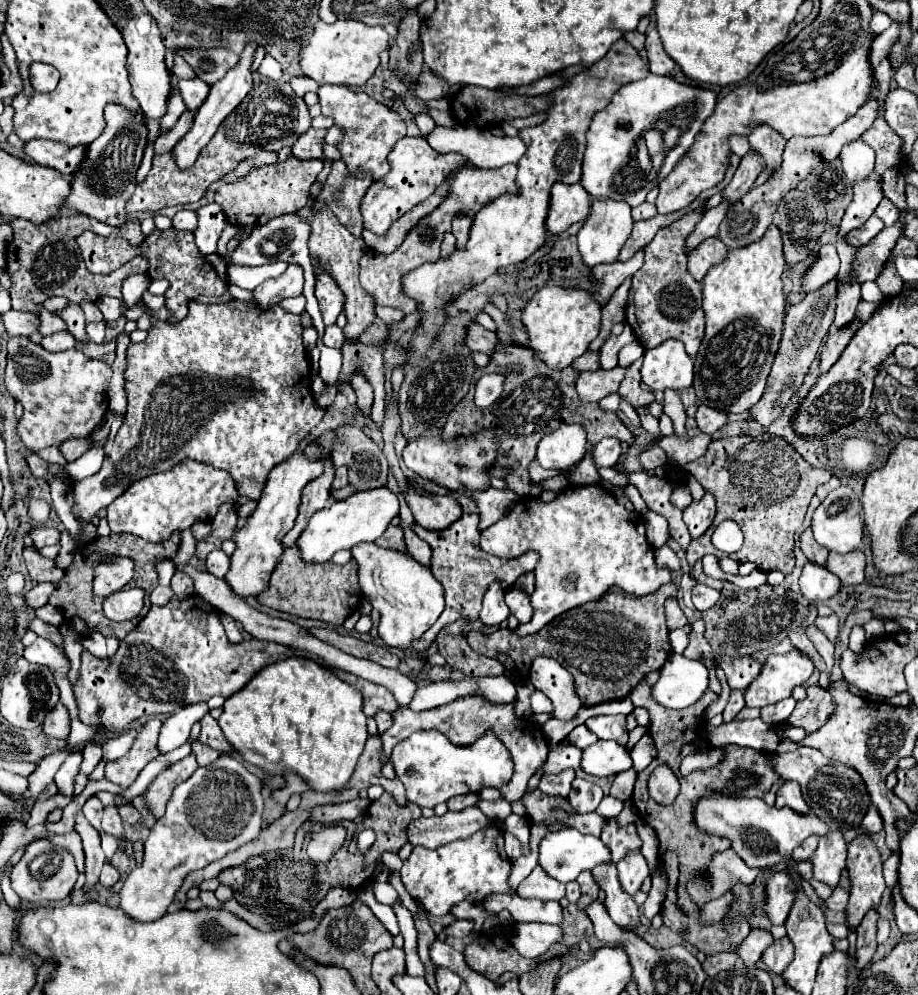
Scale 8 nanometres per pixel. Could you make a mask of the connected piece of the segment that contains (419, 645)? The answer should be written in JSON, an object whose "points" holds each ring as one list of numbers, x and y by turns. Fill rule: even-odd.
{"points":[[461,515,459,521,455,521,453,525,449,525,447,529,441,529,441,531,429,531,417,523,413,525,413,531,419,535,419,539,429,543,429,547,433,551,431,571,433,571,435,579,445,587,445,611,441,613,437,623,421,639,417,639,417,643,413,643,413,649,419,653,425,653,431,647,431,643,435,641,435,637,439,635,439,631,443,627,455,623,457,619,467,619,469,623,473,623,479,615,483,595,493,581,499,581,501,587,507,591,507,589,511,589,511,585,517,581,519,575,535,569,535,561,537,561,535,553,525,553,523,557,507,559,507,561,483,559,483,553,479,549,481,533,477,529,477,523,479,523,479,515]]}

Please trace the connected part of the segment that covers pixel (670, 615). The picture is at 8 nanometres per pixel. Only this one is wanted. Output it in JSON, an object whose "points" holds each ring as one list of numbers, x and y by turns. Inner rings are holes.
{"points":[[677,599,667,601,665,613,667,613,667,625,669,625,669,629,677,629,677,627,683,627,683,625,687,623,687,617,685,617,685,613,681,611]]}

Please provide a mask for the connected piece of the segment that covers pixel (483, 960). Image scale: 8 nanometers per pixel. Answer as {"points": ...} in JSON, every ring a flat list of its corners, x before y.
{"points":[[491,941,485,947,481,947,479,943,469,945,465,949,465,961,473,971,489,979,497,979,505,971,523,975,525,971,537,967,535,959,523,959,511,945,505,951,499,951]]}

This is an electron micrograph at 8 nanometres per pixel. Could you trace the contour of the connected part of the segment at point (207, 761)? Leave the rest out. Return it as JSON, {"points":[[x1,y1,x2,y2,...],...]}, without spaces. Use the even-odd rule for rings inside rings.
{"points":[[199,741,193,743,193,755,195,755,199,767,207,767,207,765,211,765,219,757,219,753,215,749,211,749,211,747,207,747,207,745,199,743]]}

